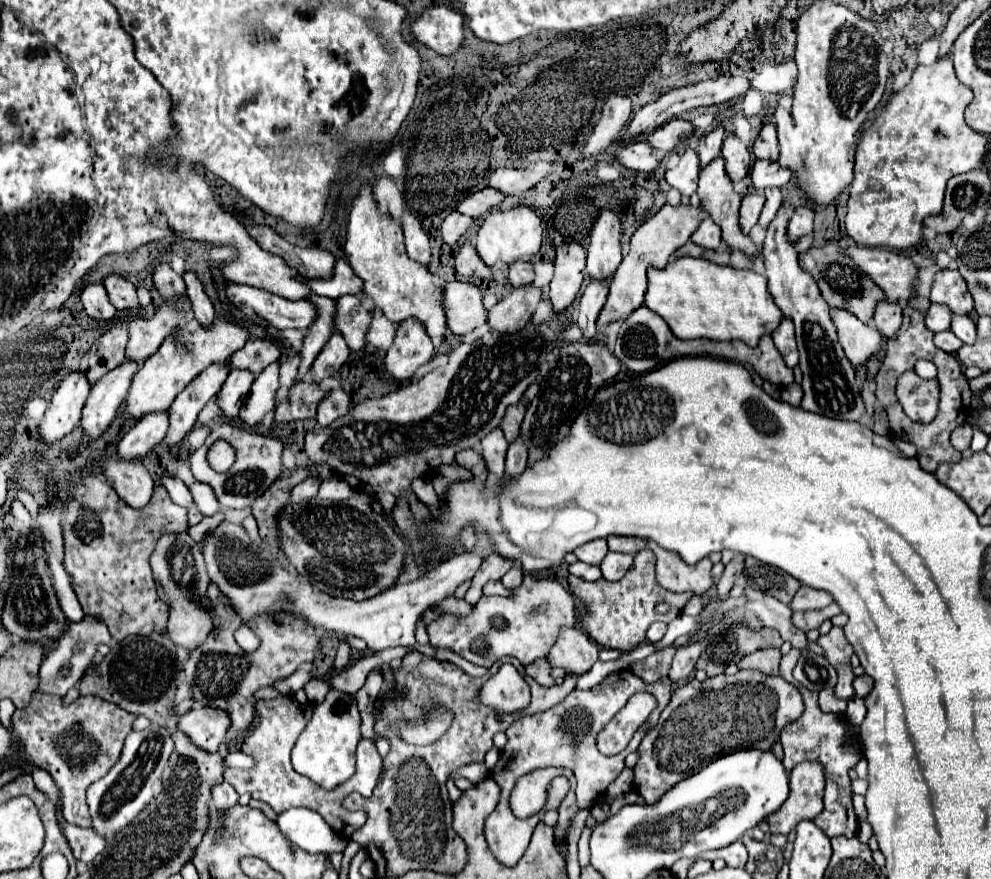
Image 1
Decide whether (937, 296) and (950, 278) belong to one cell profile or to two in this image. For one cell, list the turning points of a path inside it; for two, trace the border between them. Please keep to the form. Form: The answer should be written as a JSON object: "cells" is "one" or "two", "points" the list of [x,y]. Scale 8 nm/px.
{"cells":"one","points":[[940,284]]}

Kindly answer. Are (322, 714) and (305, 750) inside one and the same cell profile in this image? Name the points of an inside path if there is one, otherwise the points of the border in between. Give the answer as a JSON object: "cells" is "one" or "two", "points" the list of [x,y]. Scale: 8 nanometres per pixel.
{"cells":"one","points":[[316,719]]}

